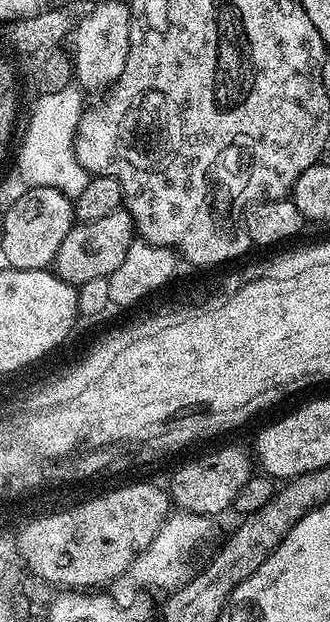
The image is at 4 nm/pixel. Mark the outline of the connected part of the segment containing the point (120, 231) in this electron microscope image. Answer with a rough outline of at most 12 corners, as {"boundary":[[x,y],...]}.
{"boundary":[[124,209],[74,222],[51,270],[74,289],[108,279],[127,257]]}

